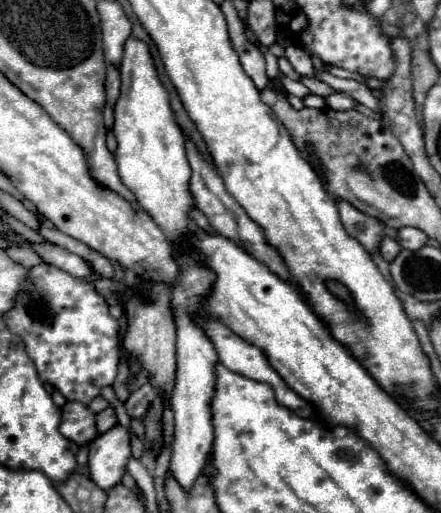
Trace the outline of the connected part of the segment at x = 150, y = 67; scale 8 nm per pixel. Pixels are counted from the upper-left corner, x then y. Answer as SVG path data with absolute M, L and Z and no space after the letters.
M130 36L124 44L124 56L120 62L120 98L114 104L114 136L118 148L114 152L118 174L124 186L132 188L142 210L146 210L164 234L180 242L188 228L188 210L194 200L188 192L188 158L184 156L184 136L174 120L168 92L162 86L150 48L146 42Z

